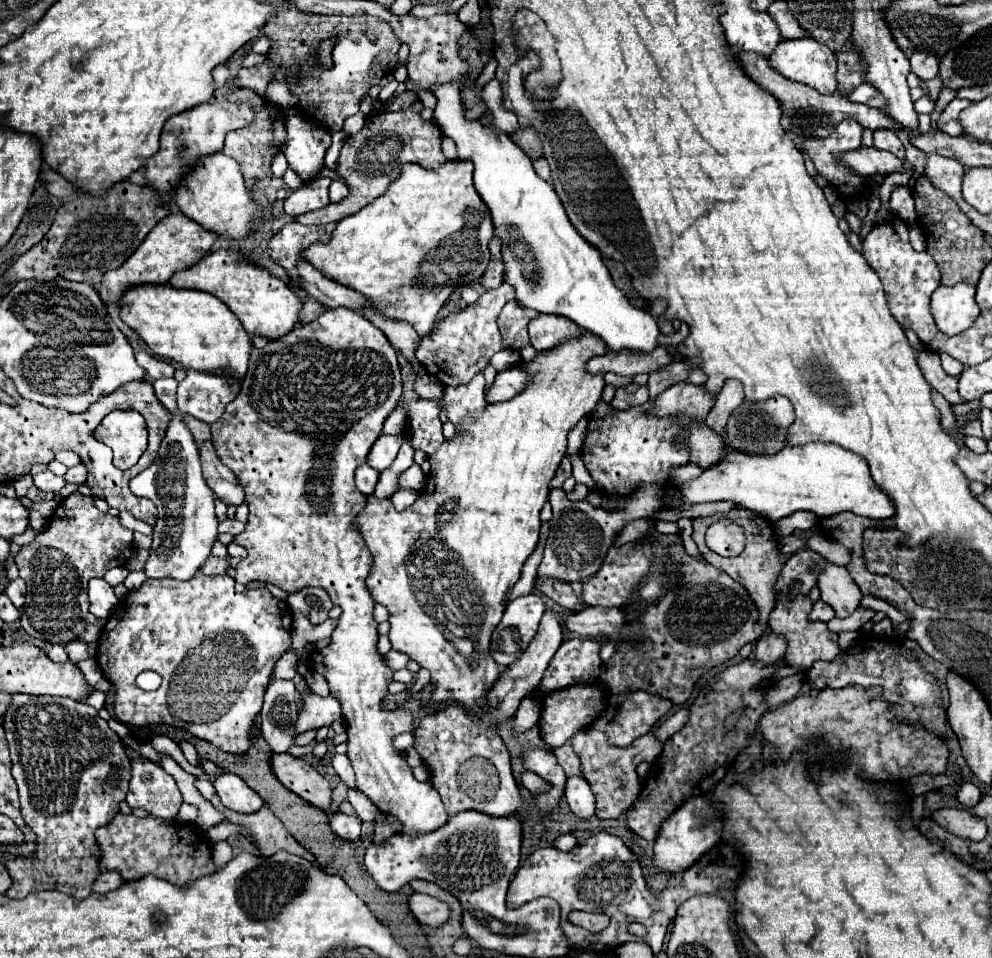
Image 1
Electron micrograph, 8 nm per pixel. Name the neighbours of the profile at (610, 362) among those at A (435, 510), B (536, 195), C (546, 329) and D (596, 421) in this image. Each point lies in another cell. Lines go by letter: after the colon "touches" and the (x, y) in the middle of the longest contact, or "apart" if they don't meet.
A: touches (589, 359)
B: touches (632, 350)
C: apart
D: apart

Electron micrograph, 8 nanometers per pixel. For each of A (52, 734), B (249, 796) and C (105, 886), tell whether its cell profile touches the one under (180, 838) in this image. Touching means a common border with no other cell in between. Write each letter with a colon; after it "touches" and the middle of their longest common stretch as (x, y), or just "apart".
A: touches (98, 842)
B: apart
C: touches (116, 870)

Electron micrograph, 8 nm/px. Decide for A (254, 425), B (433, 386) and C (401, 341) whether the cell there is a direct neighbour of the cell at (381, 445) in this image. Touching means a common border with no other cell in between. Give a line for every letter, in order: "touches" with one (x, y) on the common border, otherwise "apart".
A: touches (372, 446)
B: apart
C: apart

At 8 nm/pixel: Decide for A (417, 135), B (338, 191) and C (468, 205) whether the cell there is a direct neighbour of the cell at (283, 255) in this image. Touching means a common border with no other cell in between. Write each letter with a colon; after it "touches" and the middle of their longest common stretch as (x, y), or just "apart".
A: touches (313, 223)
B: apart
C: touches (309, 245)

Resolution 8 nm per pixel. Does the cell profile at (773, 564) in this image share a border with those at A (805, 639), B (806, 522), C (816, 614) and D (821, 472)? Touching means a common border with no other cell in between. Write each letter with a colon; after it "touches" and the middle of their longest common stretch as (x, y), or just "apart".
A: touches (770, 614)
B: touches (775, 533)
C: apart
D: touches (763, 516)

